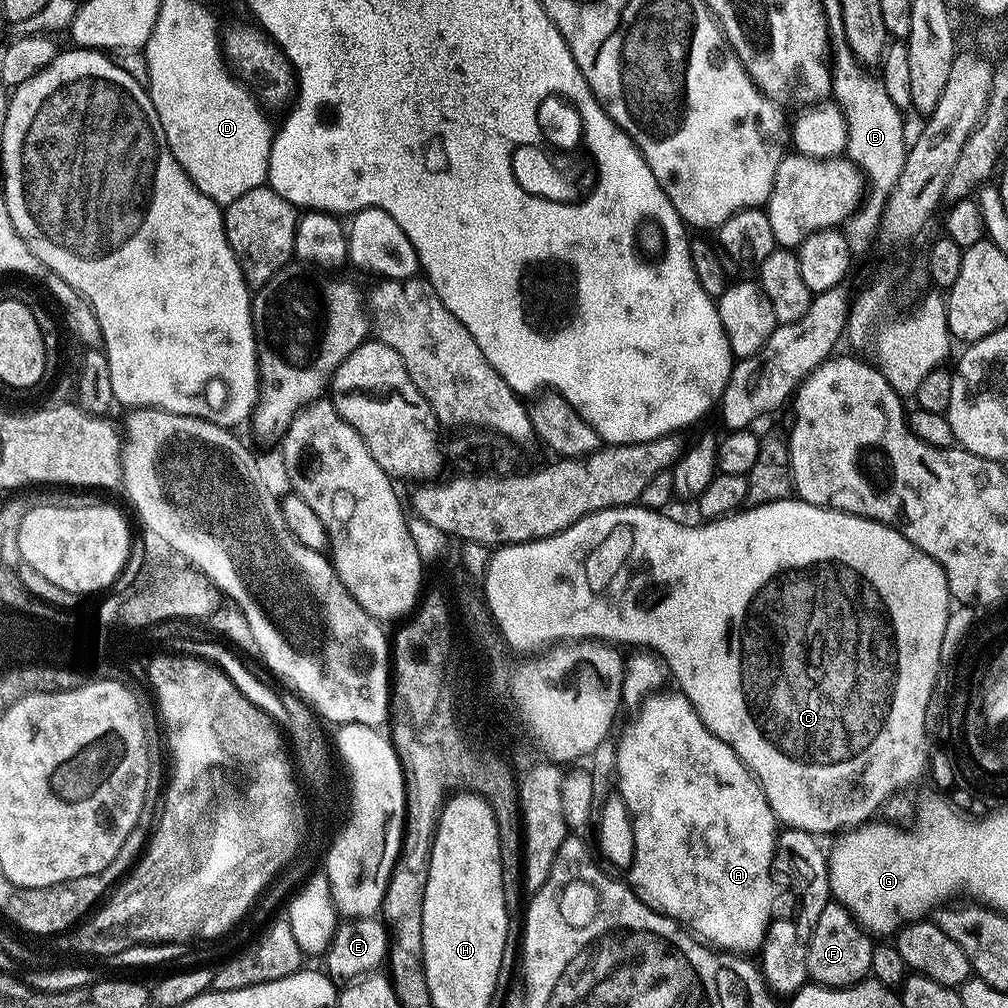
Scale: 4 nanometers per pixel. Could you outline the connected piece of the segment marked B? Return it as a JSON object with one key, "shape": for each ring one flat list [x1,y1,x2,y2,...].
{"shape":[[843,32,832,35,832,96,847,128,846,152,857,167,876,180,894,182,904,165,906,143,904,124,900,121,901,111,896,107,879,77,869,73,850,50]]}

